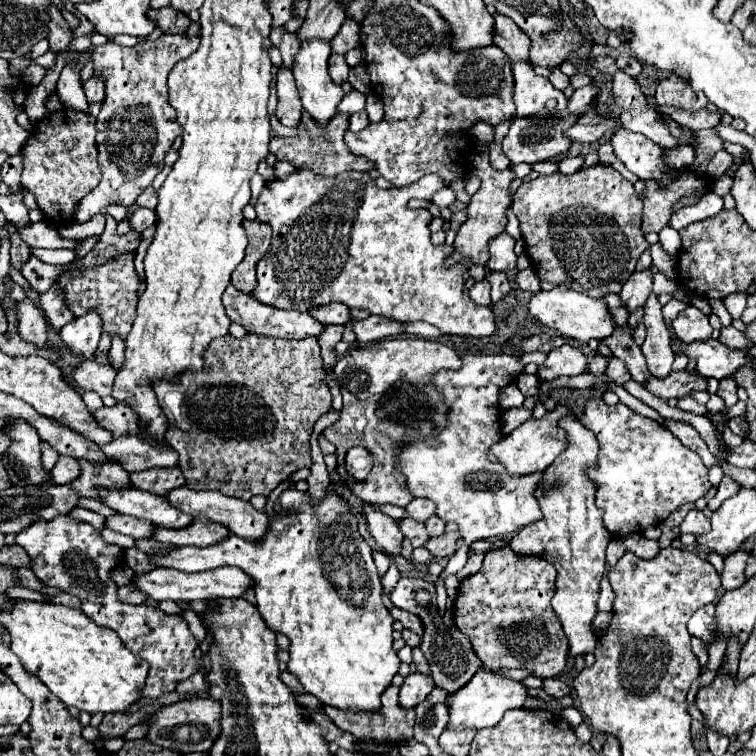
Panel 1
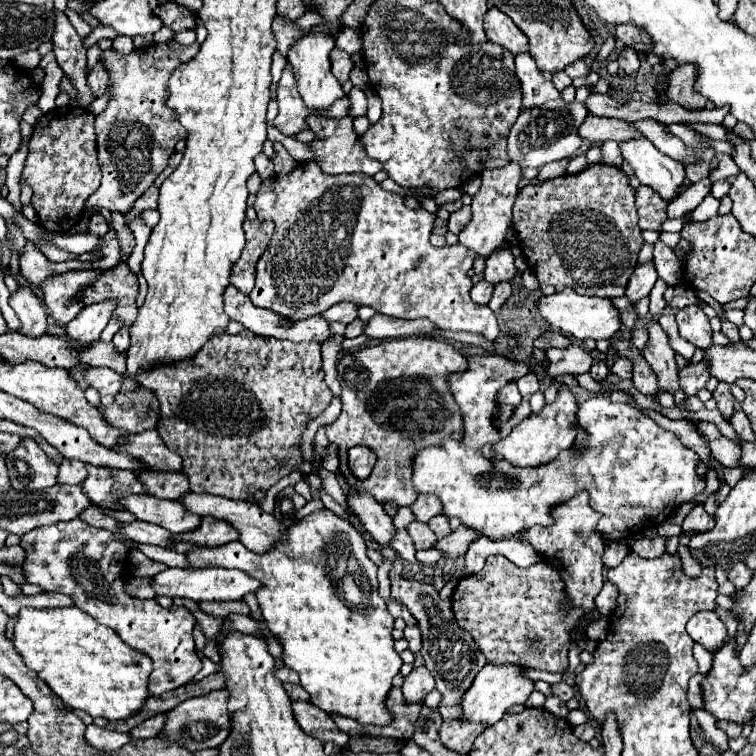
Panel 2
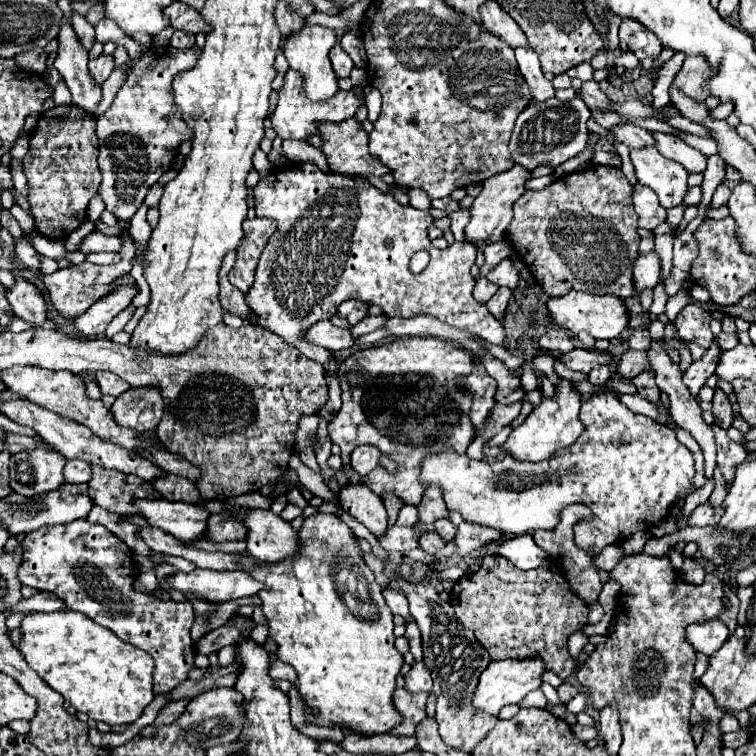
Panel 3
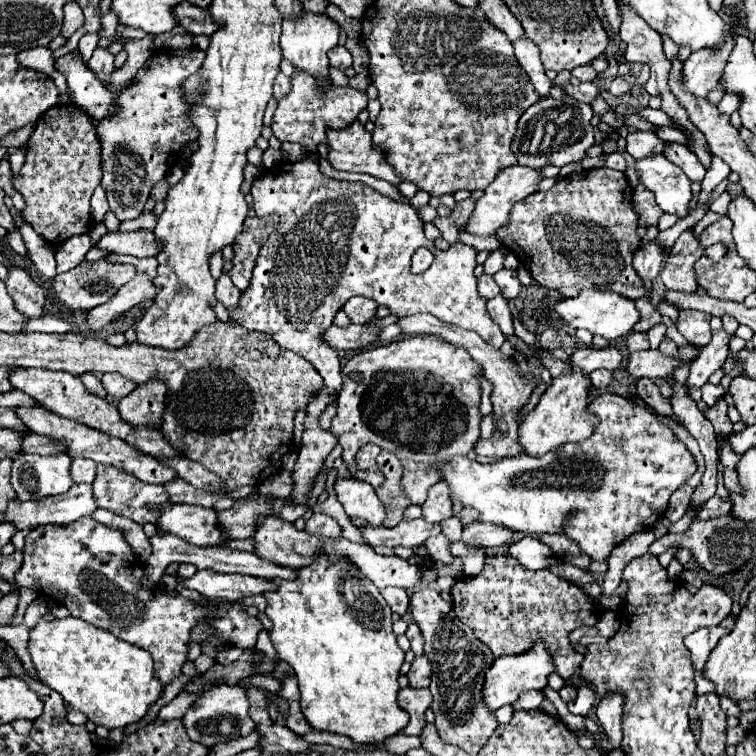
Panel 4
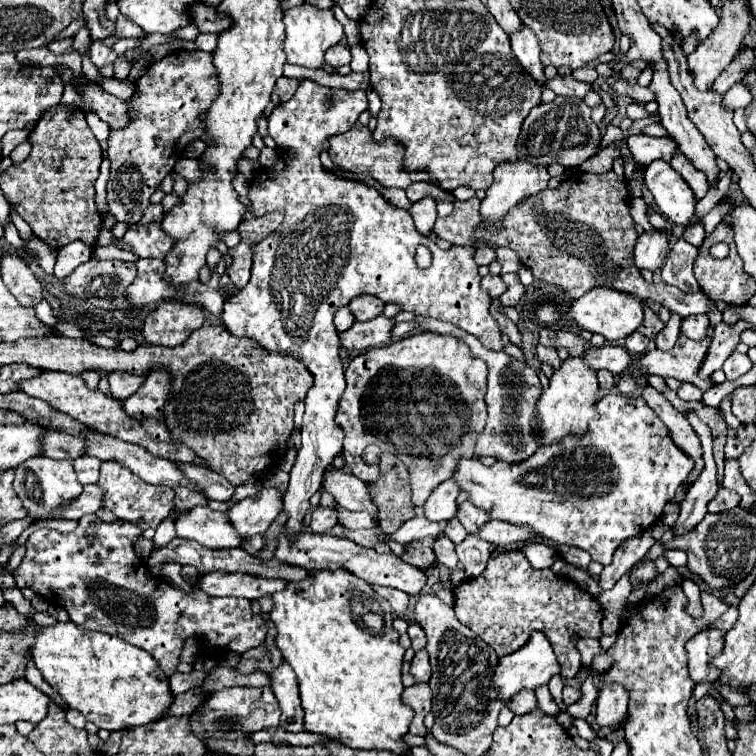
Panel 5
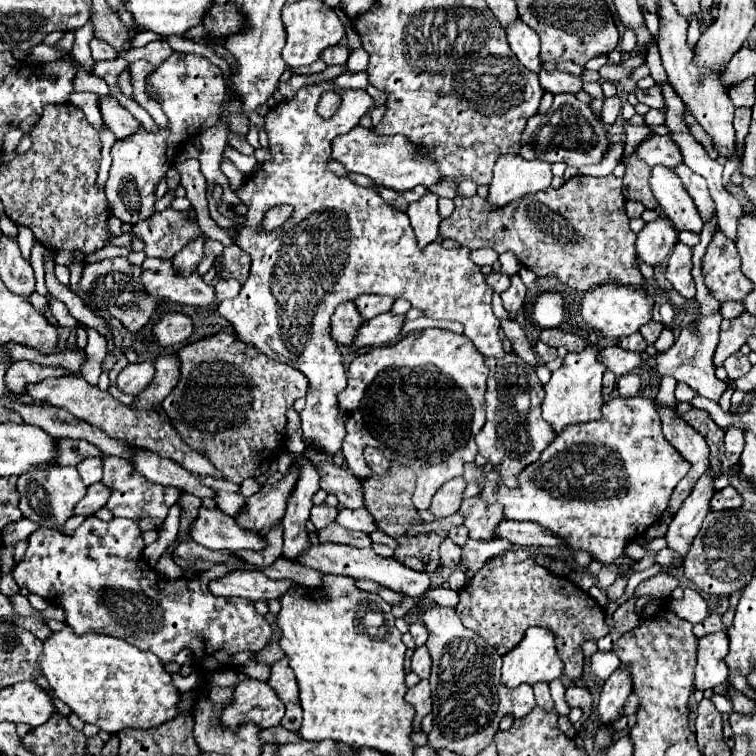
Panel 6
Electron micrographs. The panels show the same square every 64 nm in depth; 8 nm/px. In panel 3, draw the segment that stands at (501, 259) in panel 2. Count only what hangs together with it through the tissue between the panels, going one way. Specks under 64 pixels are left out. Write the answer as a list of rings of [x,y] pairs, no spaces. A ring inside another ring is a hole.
[[[504,258],[500,264],[496,264],[490,274],[486,276],[490,282],[494,282],[496,286],[508,286],[508,288],[516,288],[518,286],[518,270],[512,266],[512,260],[510,258]]]

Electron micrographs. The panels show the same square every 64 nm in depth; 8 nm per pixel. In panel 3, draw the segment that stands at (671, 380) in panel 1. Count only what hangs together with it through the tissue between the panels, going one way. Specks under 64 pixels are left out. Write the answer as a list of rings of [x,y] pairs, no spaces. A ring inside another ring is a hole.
[[[712,344],[712,346],[704,352],[702,360],[692,362],[692,366],[684,372],[684,384],[688,386],[688,390],[692,392],[692,396],[698,396],[698,390],[700,390],[700,388],[706,384],[706,380],[714,374],[716,360],[718,360],[720,352],[722,352],[722,350],[720,350],[716,344]]]

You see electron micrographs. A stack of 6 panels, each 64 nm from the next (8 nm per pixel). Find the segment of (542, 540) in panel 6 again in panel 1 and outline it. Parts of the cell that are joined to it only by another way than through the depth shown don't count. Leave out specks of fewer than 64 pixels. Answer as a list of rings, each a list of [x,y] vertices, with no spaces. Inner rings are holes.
[[[458,532],[454,534],[442,534],[440,538],[430,538],[428,544],[424,546],[436,560],[442,560],[442,558],[448,558],[456,552],[456,540],[460,538]]]

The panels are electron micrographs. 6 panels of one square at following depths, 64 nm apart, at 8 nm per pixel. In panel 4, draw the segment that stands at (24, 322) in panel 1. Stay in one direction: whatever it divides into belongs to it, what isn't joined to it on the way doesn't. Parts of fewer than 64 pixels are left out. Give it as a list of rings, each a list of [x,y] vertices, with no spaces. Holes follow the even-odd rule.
[[[10,266],[8,270],[10,276],[6,280],[6,288],[16,304],[16,310],[20,310],[20,314],[28,318],[42,318],[42,308],[46,302],[44,290],[38,284],[34,284],[34,280],[22,268]]]

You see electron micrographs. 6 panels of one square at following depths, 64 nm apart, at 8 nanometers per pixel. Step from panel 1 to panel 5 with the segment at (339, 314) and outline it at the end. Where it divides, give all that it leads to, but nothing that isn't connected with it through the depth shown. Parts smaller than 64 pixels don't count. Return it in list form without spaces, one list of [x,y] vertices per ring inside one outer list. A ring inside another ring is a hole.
[[[356,296],[350,300],[348,308],[358,322],[366,322],[366,320],[372,320],[382,314],[384,302],[378,300],[376,296]]]

